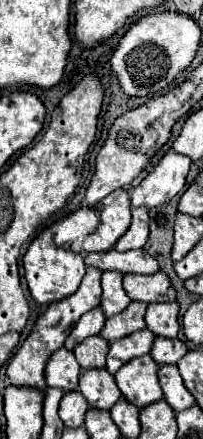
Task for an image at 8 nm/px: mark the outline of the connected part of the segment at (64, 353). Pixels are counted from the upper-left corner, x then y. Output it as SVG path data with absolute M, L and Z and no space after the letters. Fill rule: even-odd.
M58 349L46 365L46 385L62 389L64 393L68 391L78 391L78 375L80 375L80 365L74 357L72 351L68 349Z

